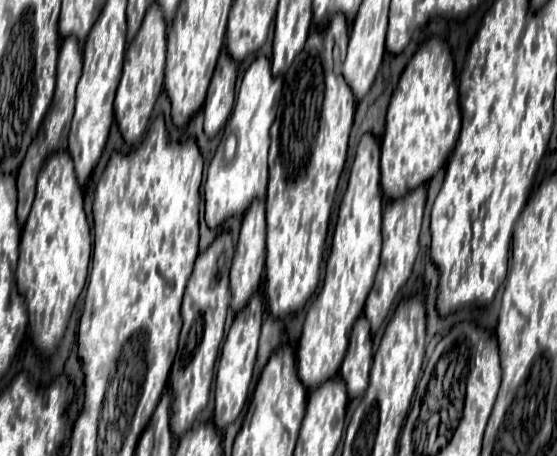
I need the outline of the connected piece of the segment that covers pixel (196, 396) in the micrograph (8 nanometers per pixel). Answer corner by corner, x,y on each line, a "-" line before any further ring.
222,232
220,236
216,236
216,240
204,252
198,254
194,272
192,272
186,292
184,292
184,302
182,302
184,326
180,332
176,360
172,364
172,372
170,372
170,380
168,380
168,386
174,396
170,424
172,424
172,432
176,436
186,432
194,424
196,416
202,412
202,408
208,402
212,370
214,370
214,362
218,358
218,350
222,344
226,310
230,304
228,272
230,272
230,264
232,264
232,254
234,254
232,236
230,236
230,232

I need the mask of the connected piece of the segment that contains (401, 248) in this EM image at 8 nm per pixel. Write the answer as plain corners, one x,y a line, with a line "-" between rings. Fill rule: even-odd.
418,186
416,190
408,192
406,196
392,200
382,214
382,254
380,254
380,268
374,280
374,286
366,298
364,306
364,316
370,322
372,332
378,330
378,326
384,322
390,304
396,298
396,292
400,286
406,284
412,264
418,256
418,236
420,236
420,224
422,224
422,212
424,212
424,202
426,202
426,188

